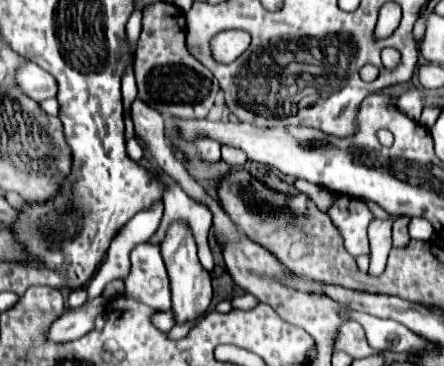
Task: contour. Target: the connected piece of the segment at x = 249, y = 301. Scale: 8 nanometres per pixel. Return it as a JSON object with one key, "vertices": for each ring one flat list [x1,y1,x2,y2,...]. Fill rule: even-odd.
{"vertices":[[246,293,246,295,242,295,242,297,234,297,234,299,232,299,232,307,234,307,234,309,244,309,244,311,248,311,248,309,256,307,256,303,258,303,258,299,256,299,254,295,250,295,250,293]]}

